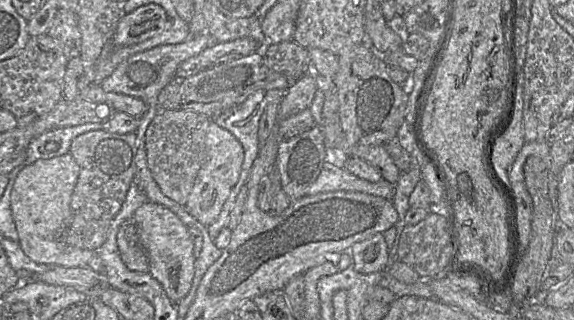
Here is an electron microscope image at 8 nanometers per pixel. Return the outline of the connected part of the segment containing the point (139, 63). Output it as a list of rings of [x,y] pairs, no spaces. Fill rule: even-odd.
[[[203,32],[193,37],[189,37],[188,34],[188,38],[182,43],[159,45],[152,49],[130,55],[127,59],[120,62],[114,71],[100,83],[100,87],[106,92],[136,97],[146,104],[146,112],[142,116],[137,117],[139,125],[135,131],[136,147],[138,144],[145,144],[147,127],[157,115],[158,96],[175,79],[178,66],[186,59],[198,55],[202,50],[217,42],[208,32]]]

